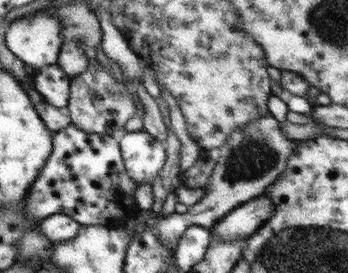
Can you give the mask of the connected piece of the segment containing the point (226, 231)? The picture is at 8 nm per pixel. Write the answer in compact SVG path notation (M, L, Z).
M261 195L225 215L217 225L215 232L222 241L247 238L259 232L259 229L277 213L275 204L269 195Z

